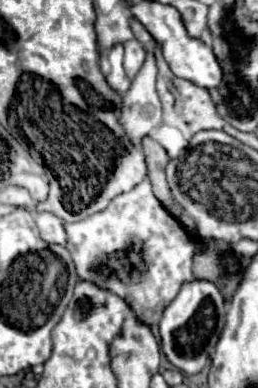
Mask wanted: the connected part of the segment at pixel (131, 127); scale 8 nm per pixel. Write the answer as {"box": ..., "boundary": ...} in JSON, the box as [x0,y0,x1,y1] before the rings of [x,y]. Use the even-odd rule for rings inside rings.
{"box":[121,16,161,144],"boundary":[[[131,16],[131,28],[133,28],[133,34],[135,38],[143,44],[145,52],[147,52],[147,58],[139,70],[139,74],[135,76],[135,80],[131,82],[131,88],[125,92],[123,96],[123,112],[121,112],[121,124],[125,128],[125,132],[129,134],[131,142],[133,144],[139,144],[159,122],[161,122],[161,102],[159,102],[159,96],[157,96],[157,90],[155,90],[155,80],[157,80],[157,66],[155,66],[155,56],[153,56],[153,50],[151,50],[151,42],[153,36],[147,32],[147,28],[143,28],[143,24]]]}

